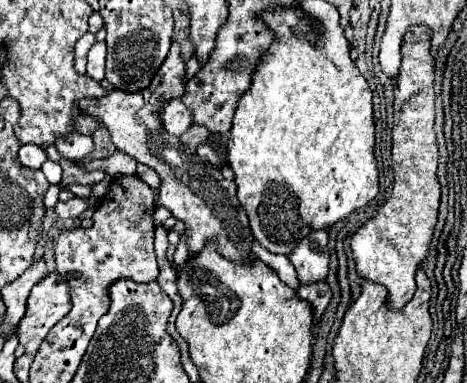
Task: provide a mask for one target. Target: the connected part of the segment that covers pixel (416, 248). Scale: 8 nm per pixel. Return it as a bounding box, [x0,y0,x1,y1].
[351,25,441,311]

